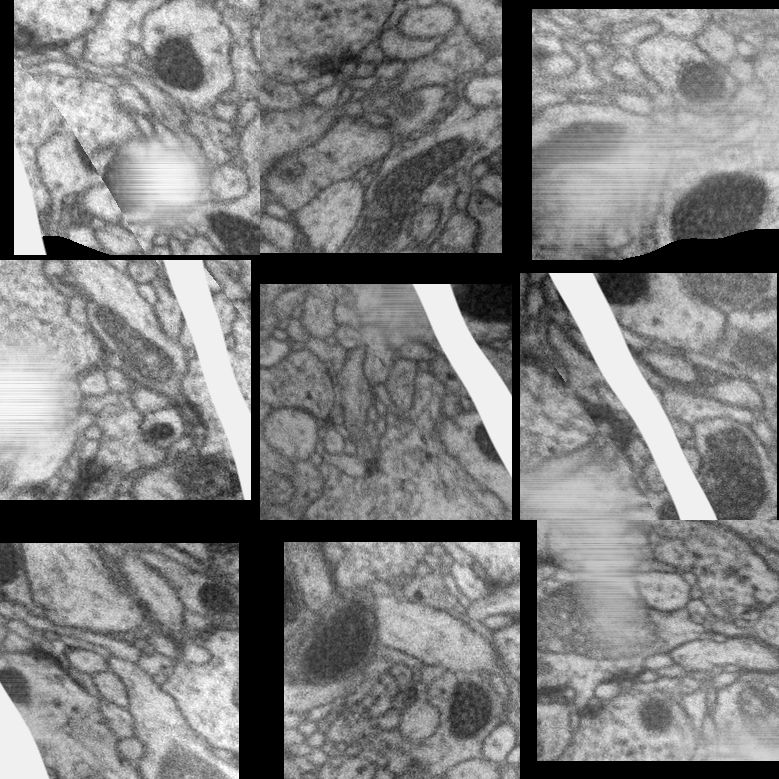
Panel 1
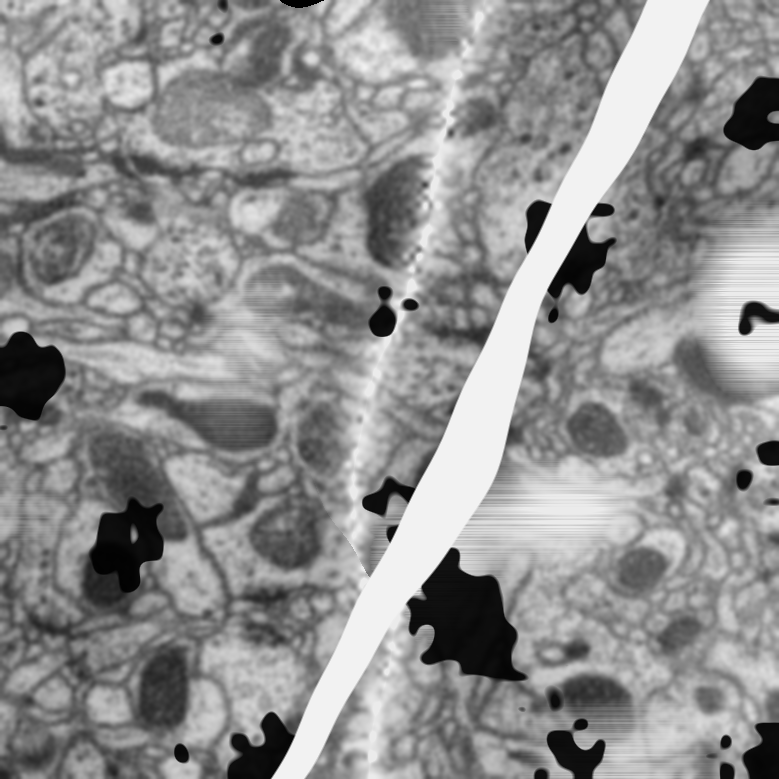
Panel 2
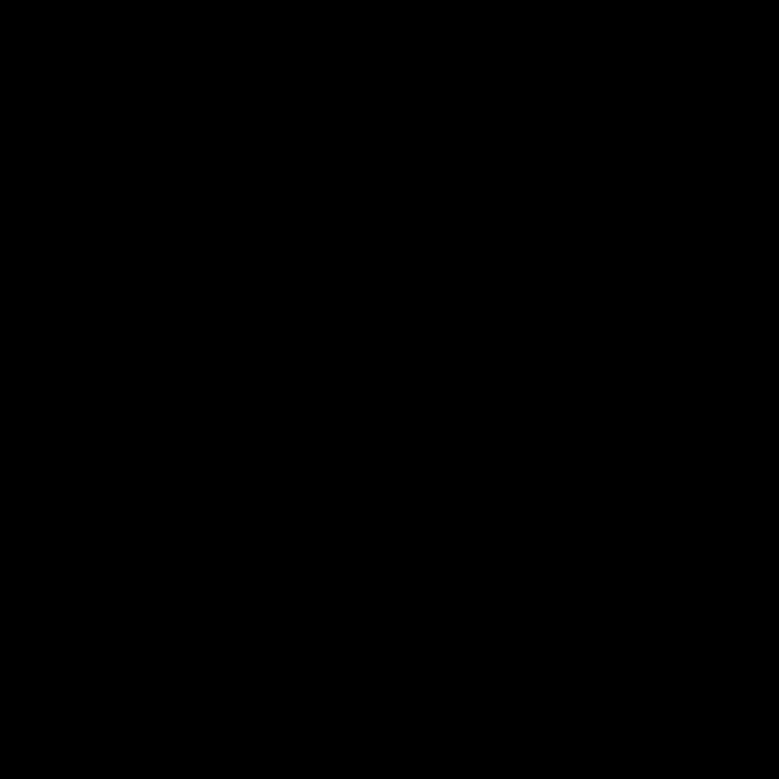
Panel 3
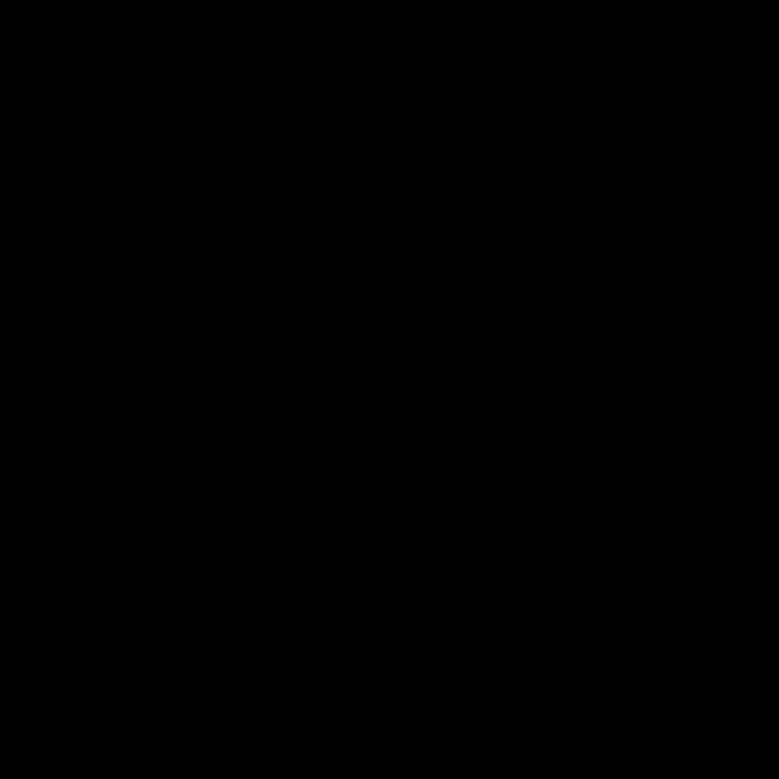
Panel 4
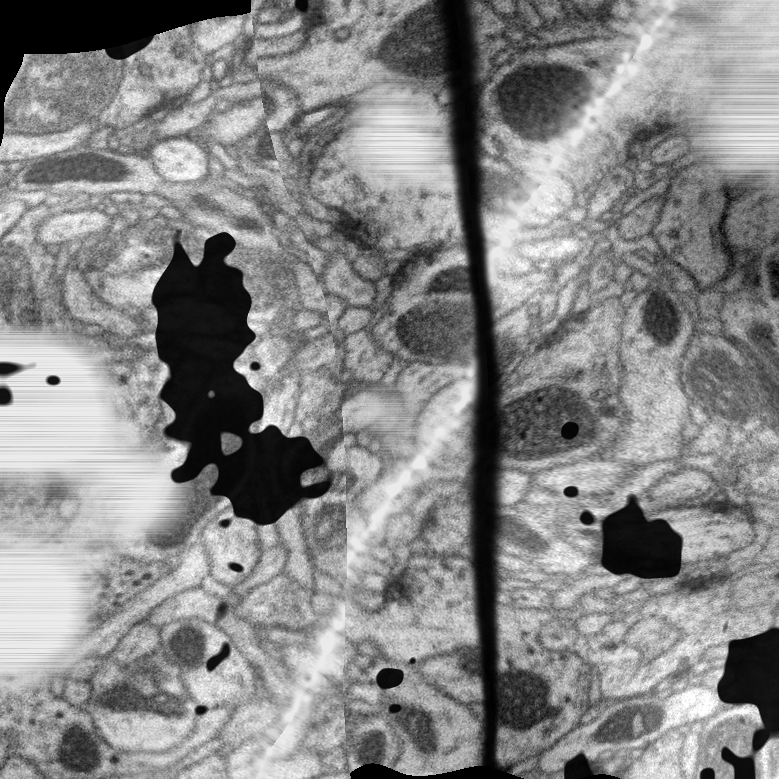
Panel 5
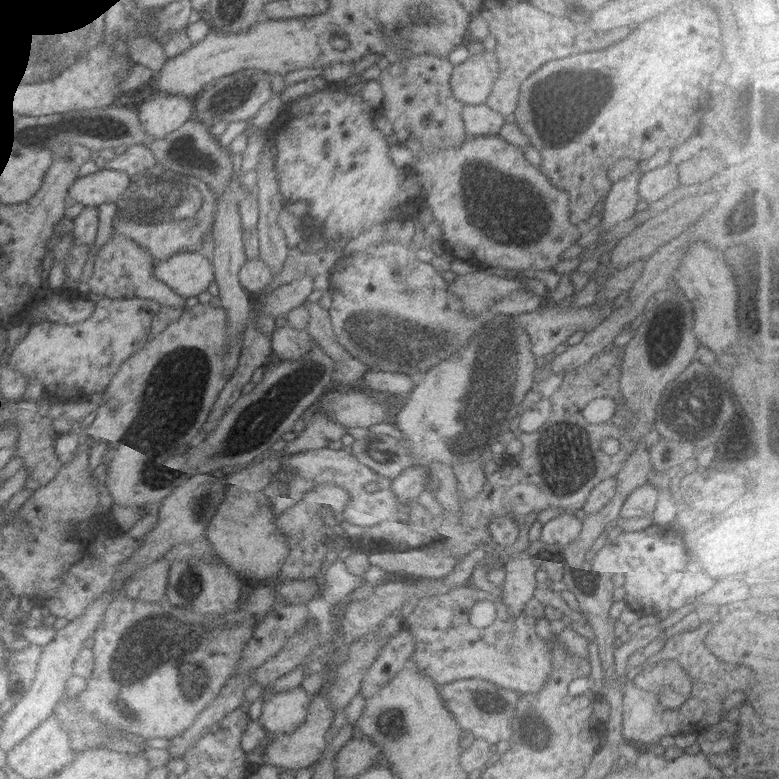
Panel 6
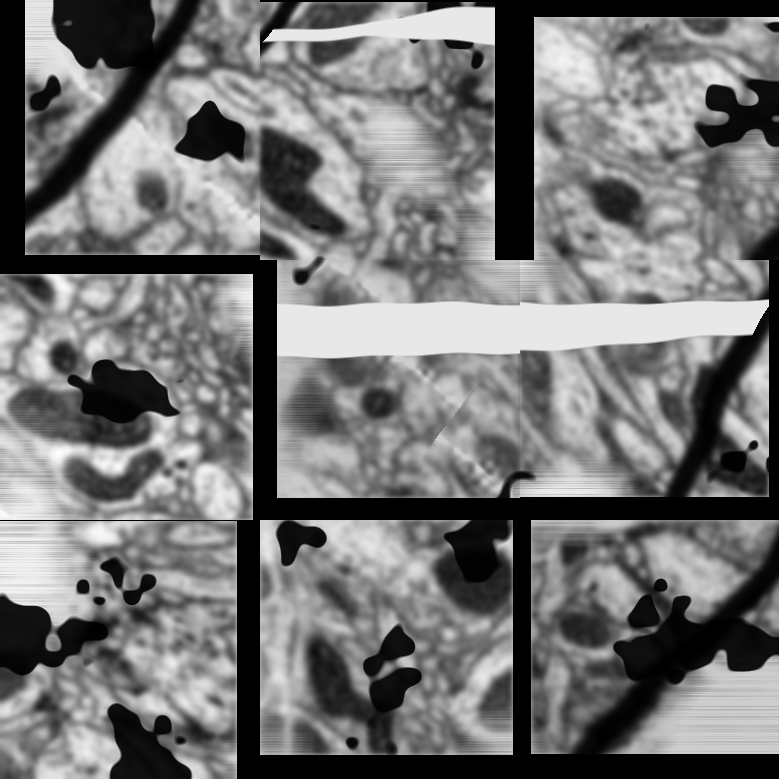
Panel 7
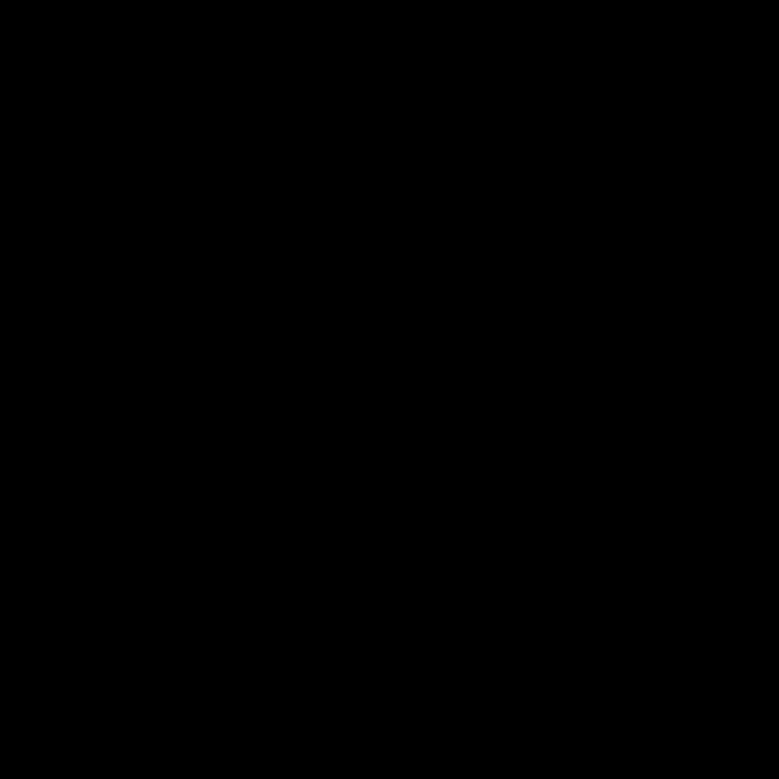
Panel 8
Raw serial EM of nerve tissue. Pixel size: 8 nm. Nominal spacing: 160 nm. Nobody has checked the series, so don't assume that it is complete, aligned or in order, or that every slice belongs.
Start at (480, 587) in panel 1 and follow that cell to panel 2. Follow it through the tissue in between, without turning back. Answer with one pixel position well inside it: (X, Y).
(579, 303)

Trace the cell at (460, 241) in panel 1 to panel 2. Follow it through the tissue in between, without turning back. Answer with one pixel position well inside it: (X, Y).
(60, 478)

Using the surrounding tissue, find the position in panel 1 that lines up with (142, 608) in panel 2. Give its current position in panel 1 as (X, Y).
(147, 77)

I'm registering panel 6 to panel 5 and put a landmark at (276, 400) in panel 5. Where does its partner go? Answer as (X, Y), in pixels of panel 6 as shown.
(222, 361)

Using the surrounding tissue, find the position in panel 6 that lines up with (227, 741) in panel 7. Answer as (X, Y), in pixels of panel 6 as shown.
(277, 201)

